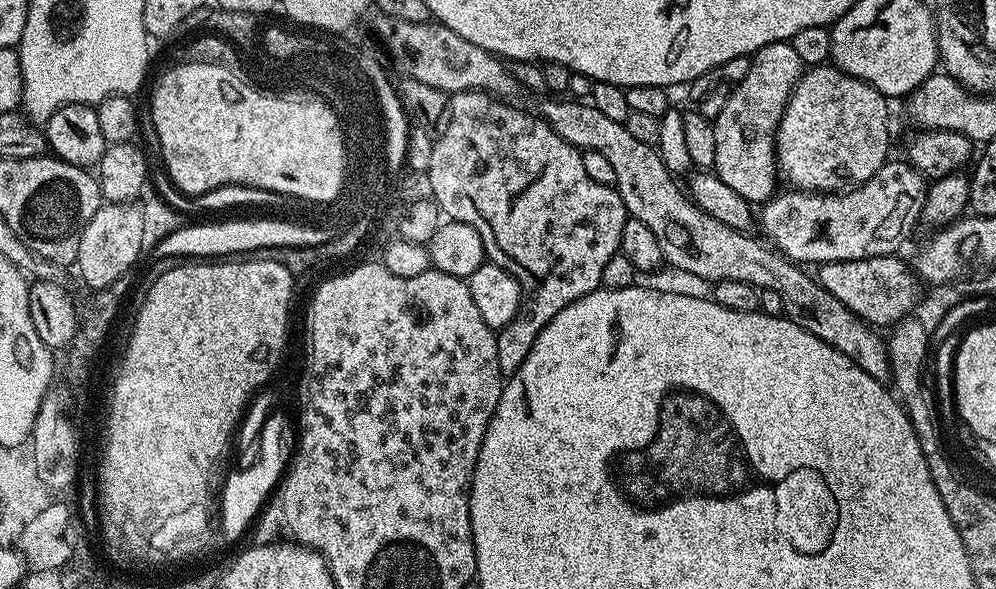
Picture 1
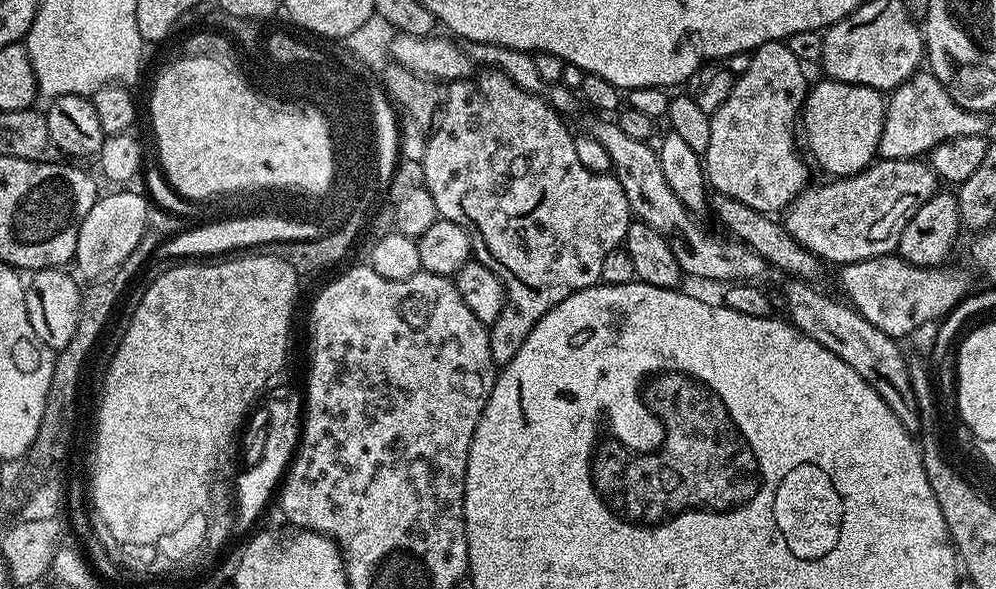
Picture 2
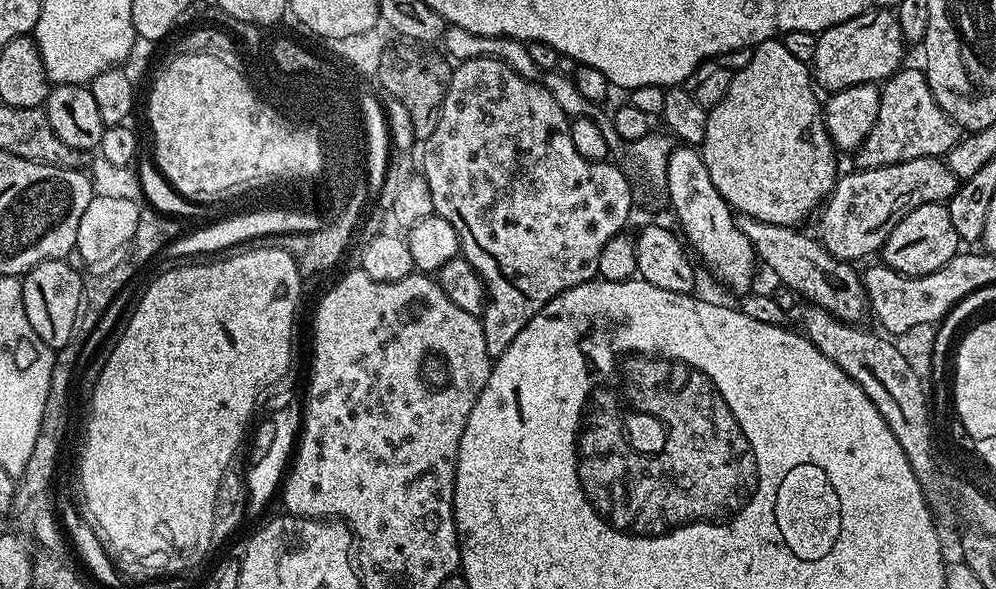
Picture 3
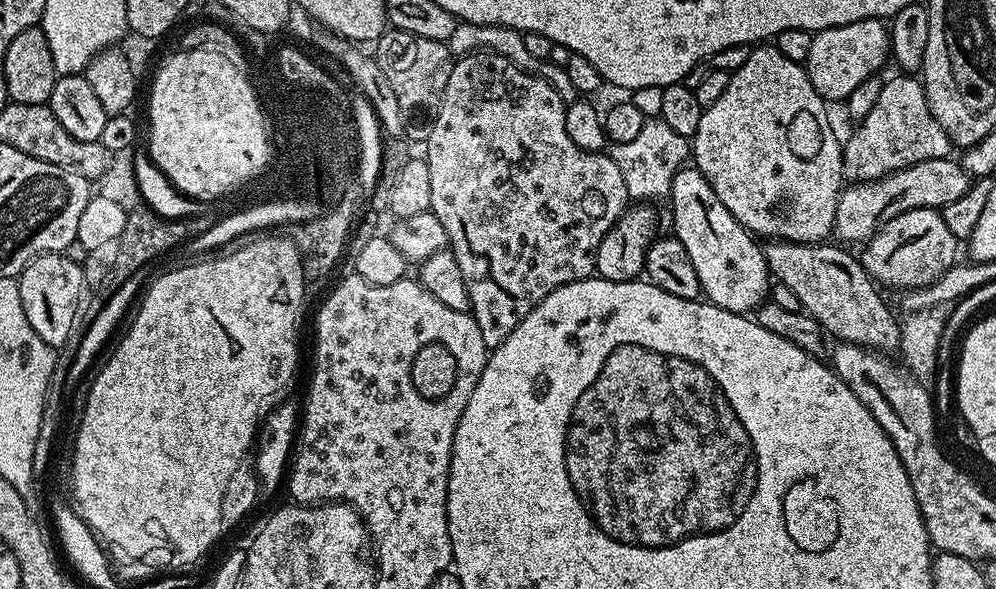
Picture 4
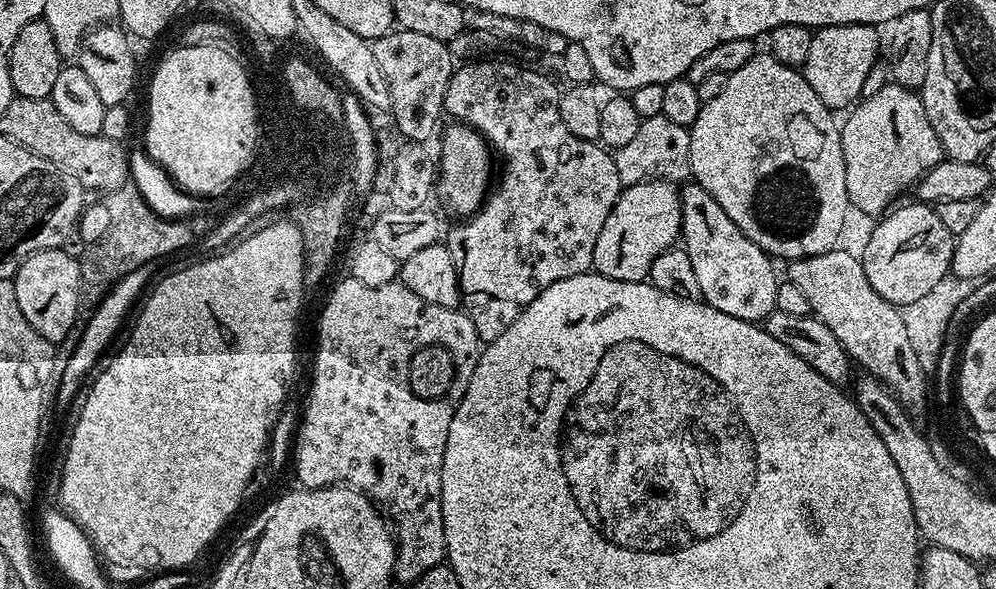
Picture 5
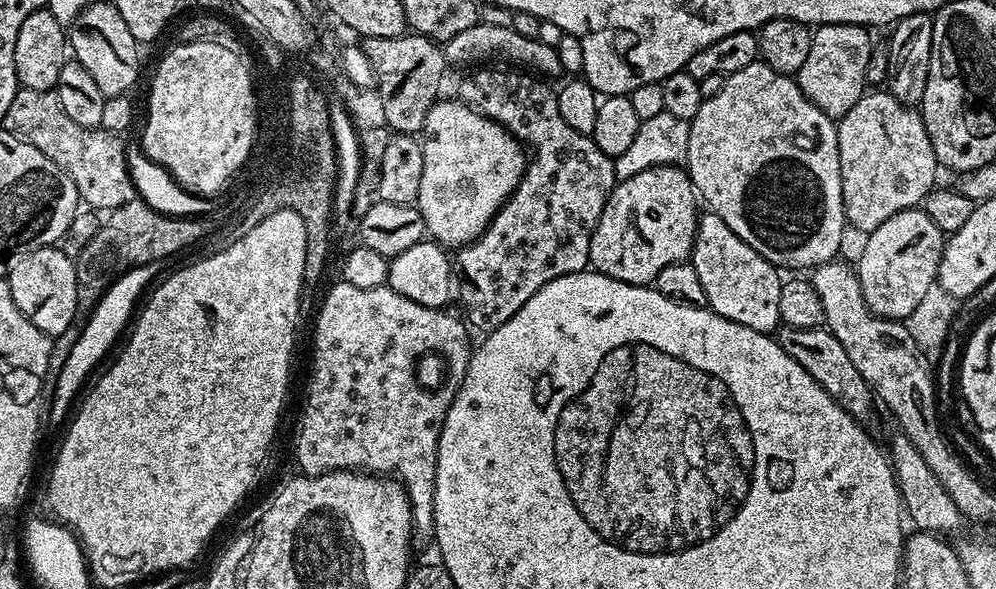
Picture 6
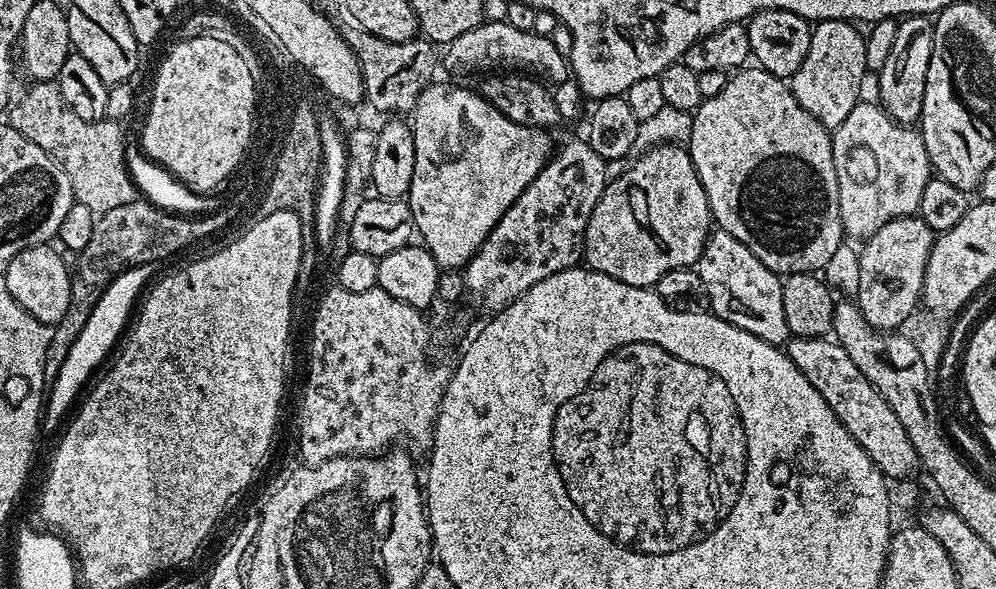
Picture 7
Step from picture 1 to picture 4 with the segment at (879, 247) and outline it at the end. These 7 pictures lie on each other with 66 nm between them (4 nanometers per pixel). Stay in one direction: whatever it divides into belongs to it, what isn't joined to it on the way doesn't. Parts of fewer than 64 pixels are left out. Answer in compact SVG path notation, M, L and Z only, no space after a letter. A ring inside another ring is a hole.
M948 156L930 158L926 162L918 162L897 172L891 172L881 180L849 183L840 193L834 229L835 239L849 245L856 243L859 245L861 242L871 240L875 232L886 222L890 222L890 218L906 214L906 210L919 208L943 210L950 202L962 198L962 194L966 194L966 190L971 186L973 177L969 176L959 159L952 159Z

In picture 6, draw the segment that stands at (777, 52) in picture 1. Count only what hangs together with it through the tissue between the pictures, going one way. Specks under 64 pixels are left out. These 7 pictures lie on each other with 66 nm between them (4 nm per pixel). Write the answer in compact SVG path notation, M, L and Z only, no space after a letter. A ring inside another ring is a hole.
M757 62L744 69L738 70L734 74L724 77L724 85L713 97L704 99L698 114L690 121L689 126L689 150L686 161L686 171L689 178L692 179L692 185L696 188L699 199L708 203L707 207L746 246L750 246L762 258L766 258L770 263L775 264L777 269L784 268L805 268L811 270L820 264L827 264L829 260L837 259L836 251L840 248L840 243L844 240L844 228L846 221L844 219L844 199L842 198L842 166L838 158L838 134L836 133L837 121L828 116L814 102L810 102L803 94L799 84L791 75L779 72L763 62Z

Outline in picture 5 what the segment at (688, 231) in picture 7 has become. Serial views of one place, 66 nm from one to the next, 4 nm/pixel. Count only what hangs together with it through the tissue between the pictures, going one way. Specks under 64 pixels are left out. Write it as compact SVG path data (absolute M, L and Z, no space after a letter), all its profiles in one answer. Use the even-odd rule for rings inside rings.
M648 180L630 185L621 191L602 234L594 246L592 266L602 276L611 280L643 281L650 266L682 236L681 189L666 180Z

